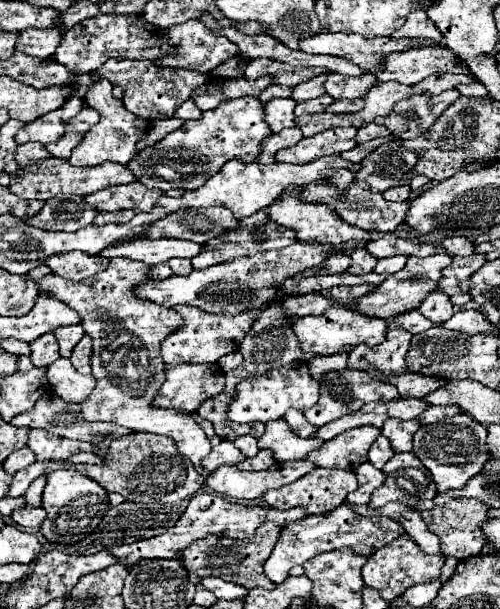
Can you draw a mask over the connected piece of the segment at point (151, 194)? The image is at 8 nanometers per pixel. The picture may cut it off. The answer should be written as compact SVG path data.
M127 183L127 185L115 185L109 189L95 191L85 197L89 205L93 205L99 211L123 211L131 209L135 213L149 213L155 207L155 201L159 195L165 195L161 189L147 189L143 183Z

